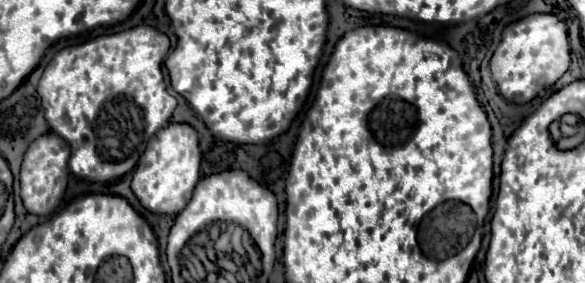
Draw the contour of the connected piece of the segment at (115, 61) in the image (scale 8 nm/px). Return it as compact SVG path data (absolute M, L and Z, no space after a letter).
M137 26L119 34L99 36L79 46L63 48L55 54L55 58L47 64L37 92L41 96L41 104L45 108L45 120L51 132L63 136L71 146L71 160L69 168L79 180L87 182L111 182L127 172L131 172L149 138L163 126L171 122L171 114L177 108L177 100L169 96L161 64L169 50L169 38L151 28L151 26Z

